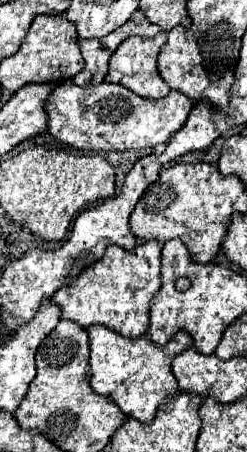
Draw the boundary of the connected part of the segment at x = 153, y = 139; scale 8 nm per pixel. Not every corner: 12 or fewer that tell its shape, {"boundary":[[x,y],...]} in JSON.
{"boundary":[[58,84],[48,132],[76,150],[166,144],[194,102]]}

